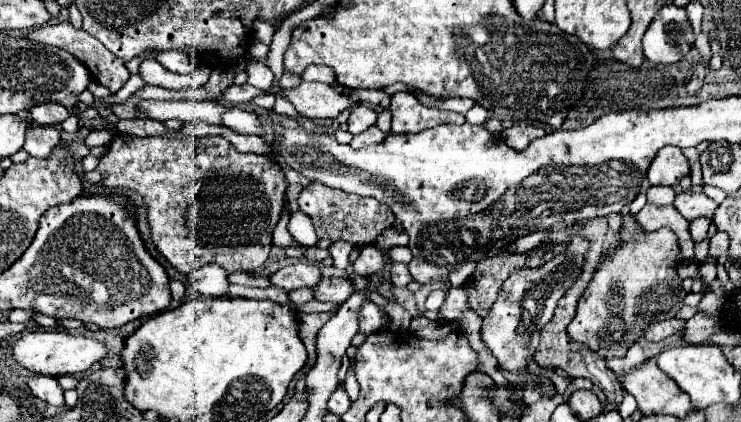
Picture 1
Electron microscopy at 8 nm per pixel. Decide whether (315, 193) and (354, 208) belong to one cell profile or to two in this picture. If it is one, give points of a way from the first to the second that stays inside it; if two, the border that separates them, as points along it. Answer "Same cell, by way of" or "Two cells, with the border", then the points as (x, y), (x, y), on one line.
Same cell, by way of (340, 203)

